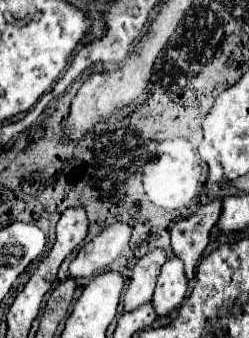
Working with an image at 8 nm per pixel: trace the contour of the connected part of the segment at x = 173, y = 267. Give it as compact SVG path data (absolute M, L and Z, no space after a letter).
M172 257L162 265L162 273L158 277L158 285L152 297L156 315L164 317L172 313L172 309L178 309L186 293L188 293L188 279L184 275L184 263L178 257Z

